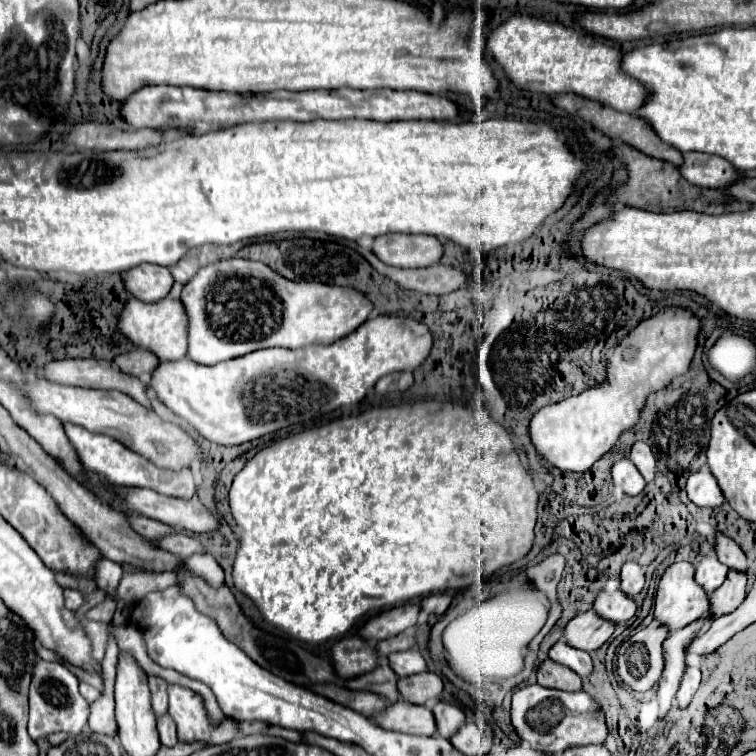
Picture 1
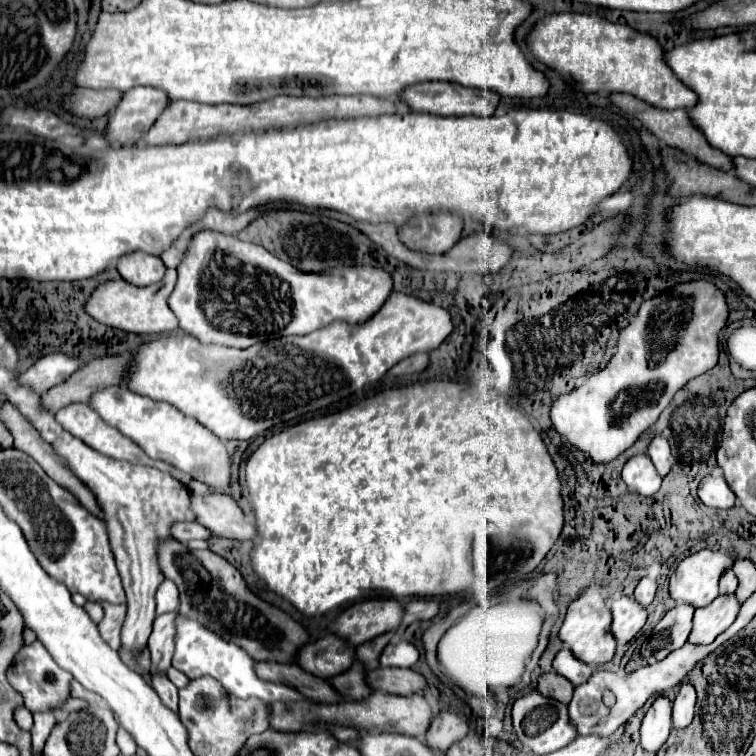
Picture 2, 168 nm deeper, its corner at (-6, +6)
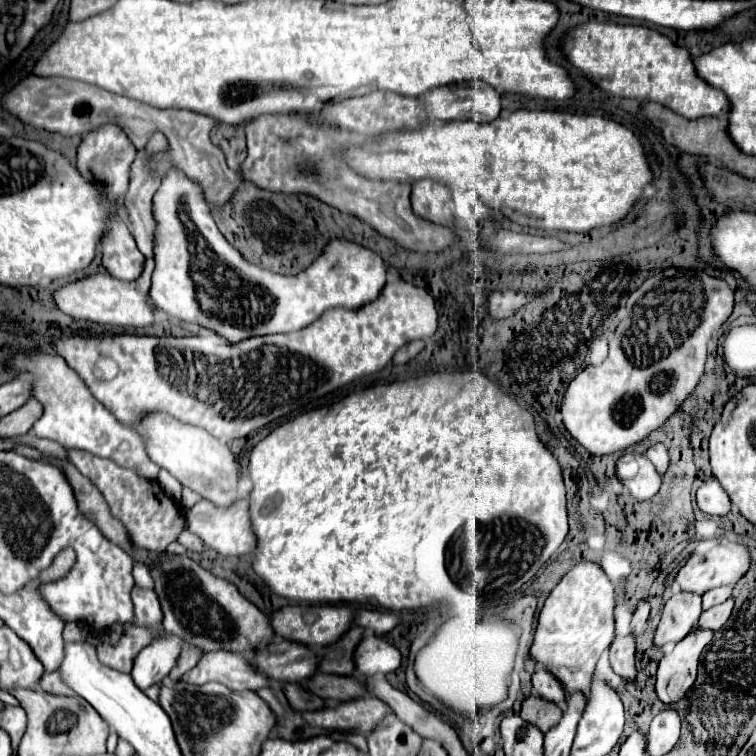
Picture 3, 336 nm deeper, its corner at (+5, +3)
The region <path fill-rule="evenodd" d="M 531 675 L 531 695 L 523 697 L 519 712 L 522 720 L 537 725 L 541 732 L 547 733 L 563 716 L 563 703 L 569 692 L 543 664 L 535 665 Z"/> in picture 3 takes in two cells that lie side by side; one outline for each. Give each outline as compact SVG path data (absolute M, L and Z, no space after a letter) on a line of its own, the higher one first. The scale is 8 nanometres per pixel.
M543 664L535 665L534 671L530 673L533 676L533 687L531 691L536 692L538 696L551 701L554 704L563 705L569 692L562 683L553 676Z
M529 691L529 693L531 695L529 697L525 695L521 701L519 712L522 720L537 725L541 732L547 733L563 716L563 705L554 704L538 696L534 691Z

